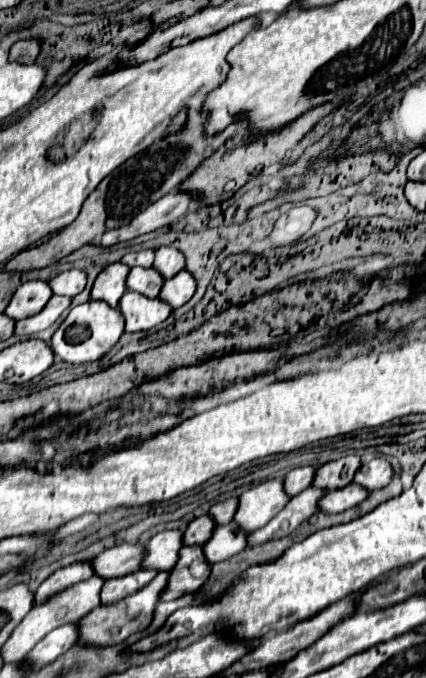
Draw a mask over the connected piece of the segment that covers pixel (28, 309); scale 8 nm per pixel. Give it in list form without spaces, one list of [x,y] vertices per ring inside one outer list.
[[[42,280],[24,282],[14,292],[14,296],[6,308],[6,316],[12,320],[30,318],[30,316],[38,314],[50,298],[52,298],[52,290],[50,290],[48,282],[42,282]]]

